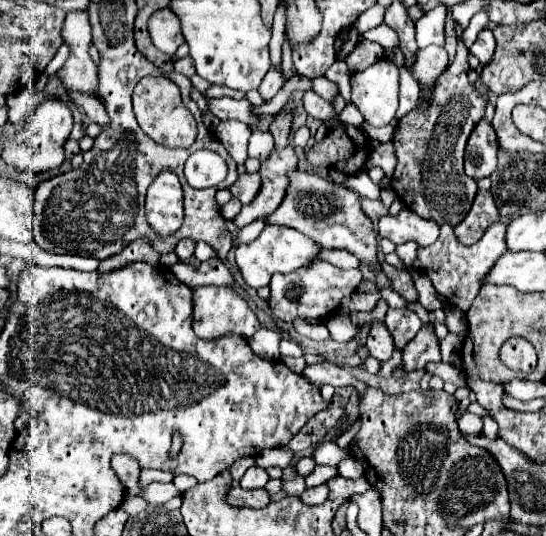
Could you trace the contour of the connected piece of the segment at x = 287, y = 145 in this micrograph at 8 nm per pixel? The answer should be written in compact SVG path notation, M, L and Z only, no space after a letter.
M281 109L275 115L273 123L271 123L271 133L275 137L275 149L269 155L269 159L261 163L261 169L259 169L259 175L263 179L263 187L261 187L259 195L255 197L255 201L251 205L245 205L241 209L241 213L235 217L235 225L237 227L243 227L243 225L251 223L257 217L273 213L277 209L277 205L281 205L281 199L285 199L285 187L289 187L289 171L297 169L297 155L293 153L293 147L291 147L291 141L289 141L289 127L291 127L291 113Z

